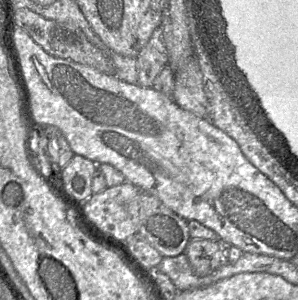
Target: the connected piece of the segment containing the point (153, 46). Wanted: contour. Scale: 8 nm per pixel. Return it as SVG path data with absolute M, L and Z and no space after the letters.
M159 26L137 56L138 85L152 87L155 78L168 64L169 56Z

